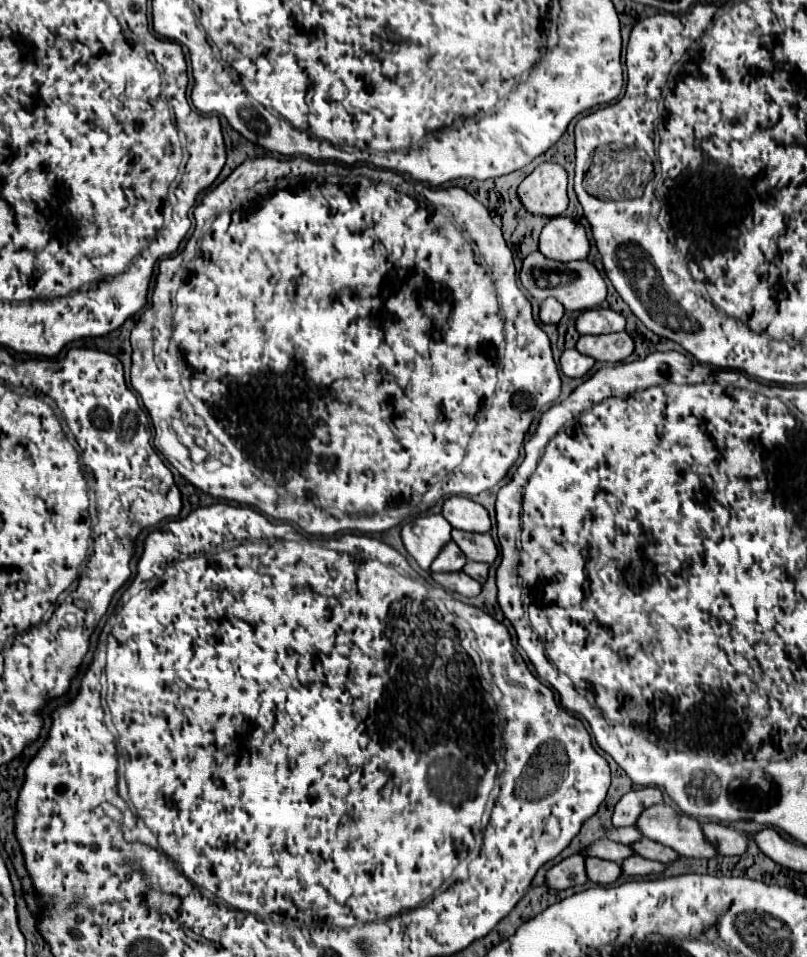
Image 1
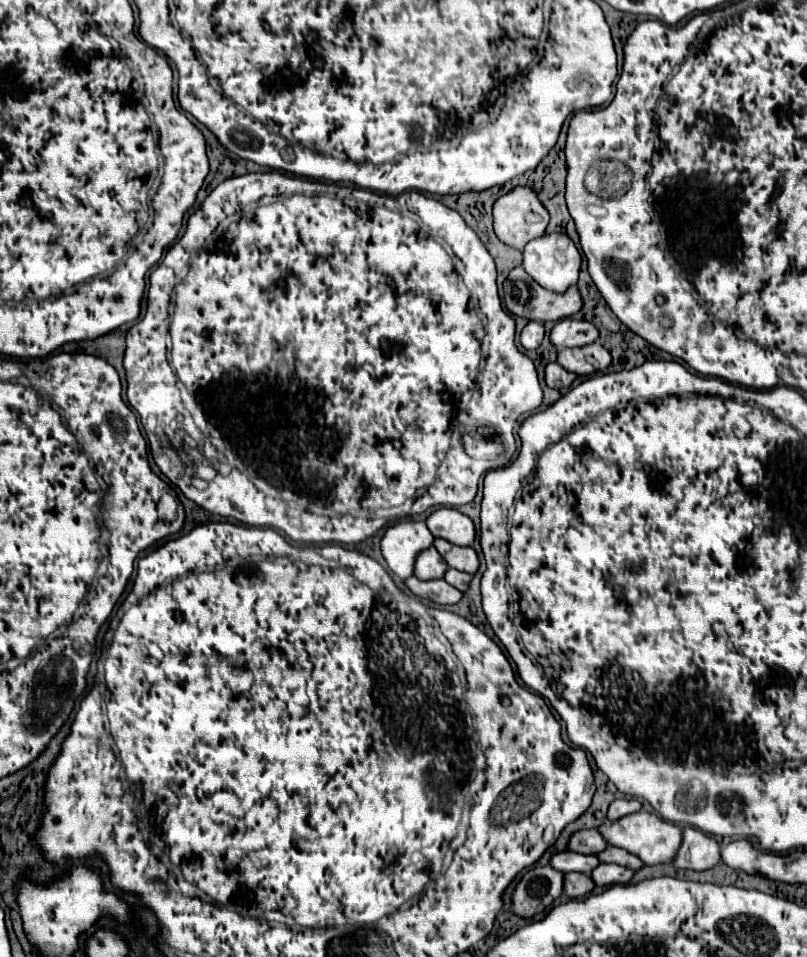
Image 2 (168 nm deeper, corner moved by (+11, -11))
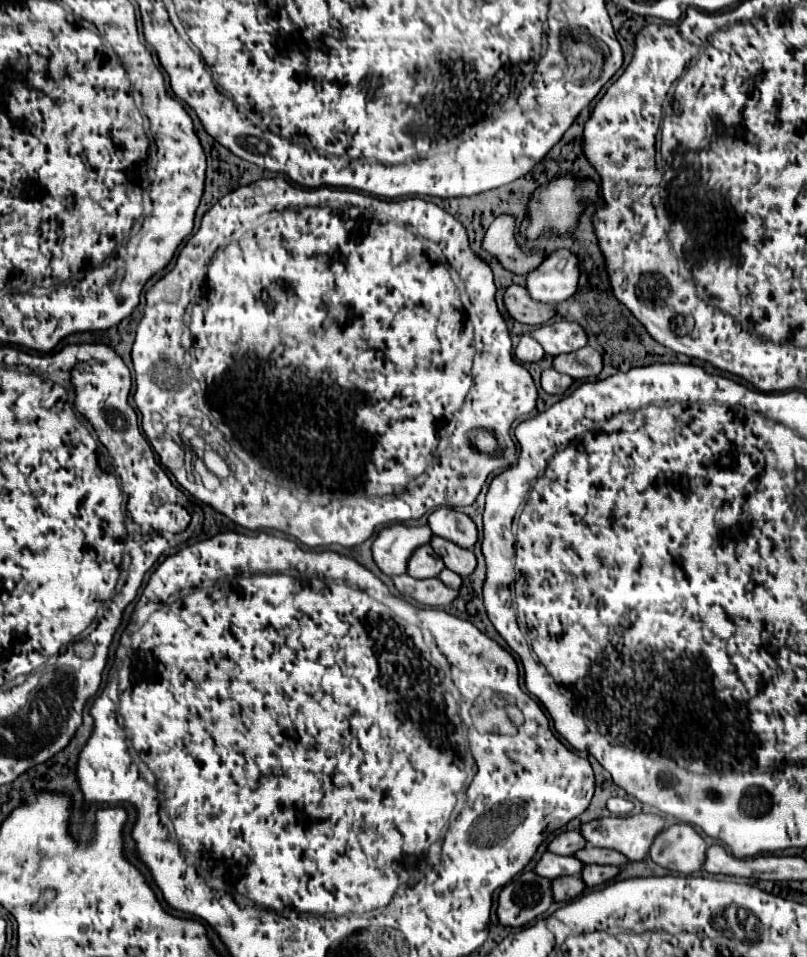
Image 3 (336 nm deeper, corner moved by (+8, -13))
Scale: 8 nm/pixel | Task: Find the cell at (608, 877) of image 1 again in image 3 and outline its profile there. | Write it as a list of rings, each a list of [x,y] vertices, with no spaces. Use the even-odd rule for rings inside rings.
[[[557,877],[553,879],[553,899],[555,901],[573,901],[585,891],[583,879],[577,877]]]

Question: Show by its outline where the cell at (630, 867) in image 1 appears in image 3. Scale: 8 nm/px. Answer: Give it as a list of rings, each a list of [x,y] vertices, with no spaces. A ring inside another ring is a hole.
[[[585,865],[583,873],[581,873],[587,887],[605,885],[611,879],[615,879],[617,875],[619,875],[619,867],[613,867],[613,865]]]

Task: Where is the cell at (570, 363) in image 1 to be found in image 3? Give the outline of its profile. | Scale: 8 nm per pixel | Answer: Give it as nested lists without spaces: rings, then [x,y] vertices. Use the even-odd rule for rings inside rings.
[[[547,369],[541,375],[541,387],[551,395],[563,395],[571,387],[571,383],[573,383],[571,377],[557,373],[555,369]]]

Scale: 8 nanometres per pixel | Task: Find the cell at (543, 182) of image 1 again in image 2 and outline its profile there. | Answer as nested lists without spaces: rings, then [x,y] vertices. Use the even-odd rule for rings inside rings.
[[[516,187],[494,203],[494,233],[504,245],[514,247],[518,251],[522,251],[528,241],[542,237],[546,233],[548,221],[550,221],[548,211],[544,209],[544,205],[538,201],[536,193],[530,187]]]

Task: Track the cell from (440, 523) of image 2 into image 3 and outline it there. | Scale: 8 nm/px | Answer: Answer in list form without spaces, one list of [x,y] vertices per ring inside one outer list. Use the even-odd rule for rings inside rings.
[[[443,507],[443,509],[433,511],[429,515],[429,527],[433,535],[449,539],[457,543],[459,547],[473,549],[473,545],[477,543],[477,527],[473,519],[455,509]]]

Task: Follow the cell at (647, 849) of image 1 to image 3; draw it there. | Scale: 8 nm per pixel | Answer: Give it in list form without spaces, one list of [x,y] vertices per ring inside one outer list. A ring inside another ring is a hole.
[[[587,845],[581,851],[577,851],[575,857],[579,861],[583,861],[583,863],[595,863],[595,865],[617,865],[617,867],[623,867],[623,863],[629,863],[627,857],[621,855],[619,851],[599,849],[599,847],[591,847],[591,845]]]

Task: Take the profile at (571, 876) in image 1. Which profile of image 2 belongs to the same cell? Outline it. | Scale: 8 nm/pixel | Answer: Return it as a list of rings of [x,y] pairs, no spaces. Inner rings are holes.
[[[550,865],[534,867],[526,871],[512,893],[512,913],[518,917],[532,917],[542,913],[562,895],[564,873],[558,873]]]

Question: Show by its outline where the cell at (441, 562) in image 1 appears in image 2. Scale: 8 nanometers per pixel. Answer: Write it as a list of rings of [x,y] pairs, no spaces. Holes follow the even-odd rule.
[[[436,547],[424,549],[414,563],[414,575],[420,579],[442,579],[446,573],[448,565],[436,551]]]

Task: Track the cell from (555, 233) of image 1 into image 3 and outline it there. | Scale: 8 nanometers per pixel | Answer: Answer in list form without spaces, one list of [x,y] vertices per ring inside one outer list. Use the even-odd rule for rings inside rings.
[[[569,249],[549,253],[543,263],[527,273],[527,291],[535,301],[557,305],[567,301],[579,283],[579,259]]]

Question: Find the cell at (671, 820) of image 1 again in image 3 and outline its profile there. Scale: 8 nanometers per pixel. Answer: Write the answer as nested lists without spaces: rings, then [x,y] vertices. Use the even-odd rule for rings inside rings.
[[[633,815],[633,817],[603,817],[603,819],[595,819],[589,821],[581,827],[583,837],[587,839],[587,843],[595,845],[595,847],[607,847],[607,849],[615,849],[623,855],[627,855],[629,861],[643,861],[649,855],[649,849],[655,841],[655,837],[667,827],[667,821],[661,815]]]

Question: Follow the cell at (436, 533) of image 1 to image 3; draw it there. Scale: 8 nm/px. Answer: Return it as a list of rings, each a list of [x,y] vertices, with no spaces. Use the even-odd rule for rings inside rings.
[[[397,523],[385,527],[373,541],[373,559],[385,575],[403,575],[407,573],[407,563],[413,551],[429,543],[431,537],[433,533],[427,525],[413,527]]]

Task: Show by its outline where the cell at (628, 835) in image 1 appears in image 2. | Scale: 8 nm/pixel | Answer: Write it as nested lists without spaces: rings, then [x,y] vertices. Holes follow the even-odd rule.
[[[582,829],[572,833],[570,841],[568,841],[568,849],[570,851],[578,851],[578,853],[598,853],[606,847],[606,841],[602,839],[602,835],[596,829]]]

